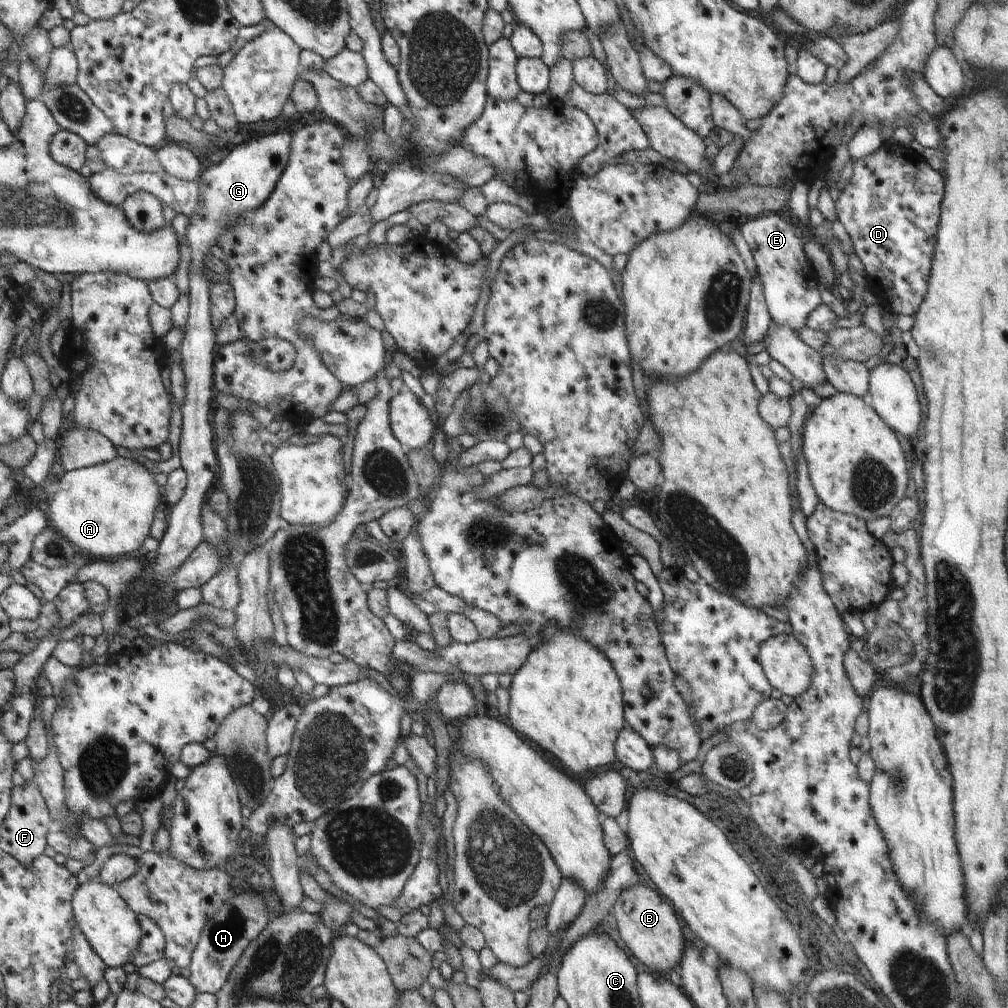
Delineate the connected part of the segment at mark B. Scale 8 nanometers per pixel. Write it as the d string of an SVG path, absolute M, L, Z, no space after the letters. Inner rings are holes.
M636 884L624 890L611 907L611 914L616 918L622 940L644 966L665 976L680 965L686 942L682 933L684 926L670 902L656 890L650 889L646 884Z

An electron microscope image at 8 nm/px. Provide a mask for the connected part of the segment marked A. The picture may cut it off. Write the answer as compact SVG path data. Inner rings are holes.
M118 455L116 460L106 464L59 472L61 479L58 485L46 491L48 503L44 510L49 526L58 530L60 536L64 536L80 553L92 560L126 558L143 546L154 520L154 510L163 505L162 488L144 465Z

